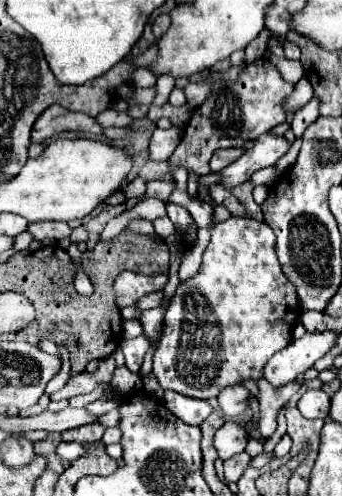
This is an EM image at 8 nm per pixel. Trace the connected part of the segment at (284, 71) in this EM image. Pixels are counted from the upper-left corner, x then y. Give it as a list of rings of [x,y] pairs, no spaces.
[[[265,53],[266,59],[269,59],[280,71],[282,77],[290,83],[297,83],[303,77],[303,68],[300,60],[281,59],[272,53]]]

